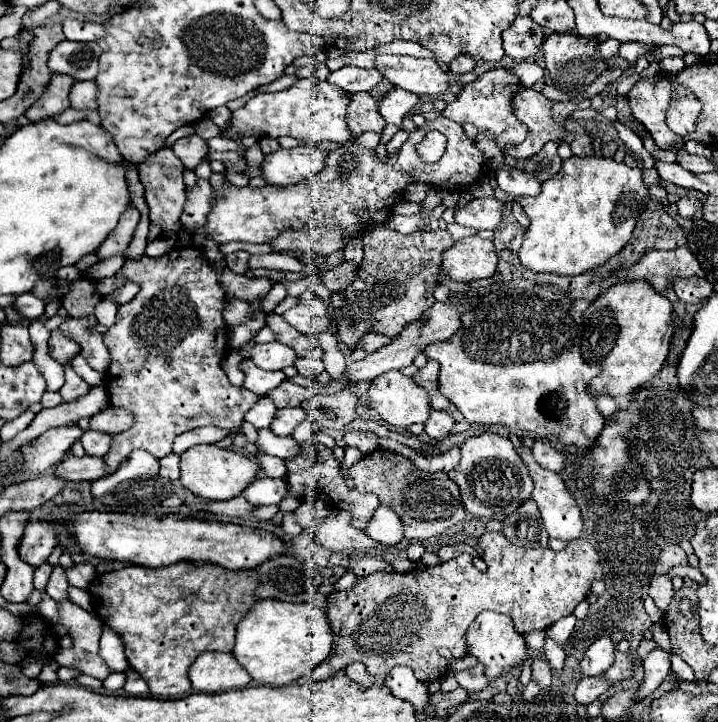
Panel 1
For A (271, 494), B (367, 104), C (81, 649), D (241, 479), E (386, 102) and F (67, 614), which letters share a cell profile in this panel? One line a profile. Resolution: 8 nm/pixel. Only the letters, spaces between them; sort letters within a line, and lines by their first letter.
A
B
C F
D
E

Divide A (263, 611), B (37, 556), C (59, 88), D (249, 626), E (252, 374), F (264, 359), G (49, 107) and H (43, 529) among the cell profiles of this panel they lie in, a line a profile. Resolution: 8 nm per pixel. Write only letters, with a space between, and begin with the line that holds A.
A D
B H
C G
E
F

